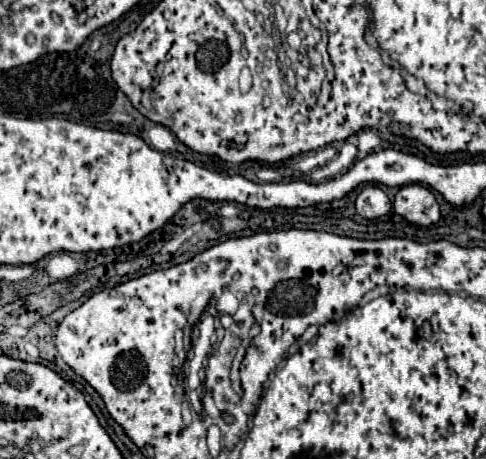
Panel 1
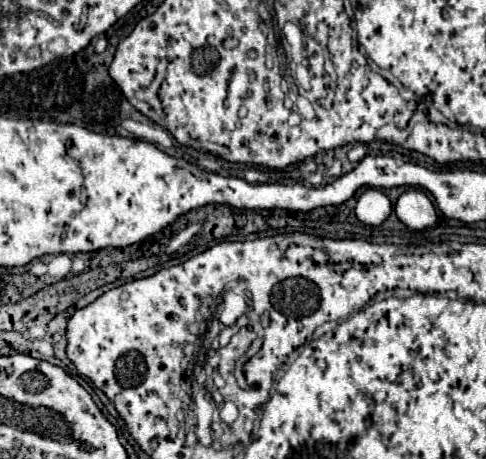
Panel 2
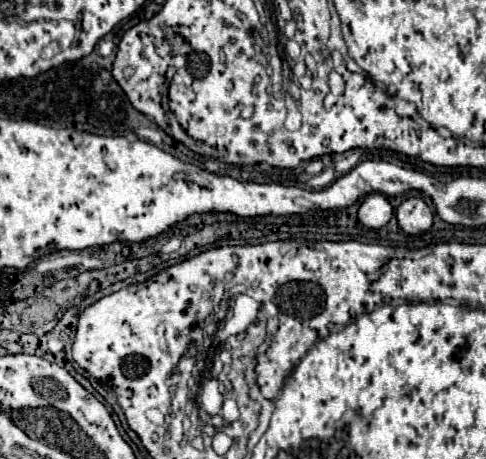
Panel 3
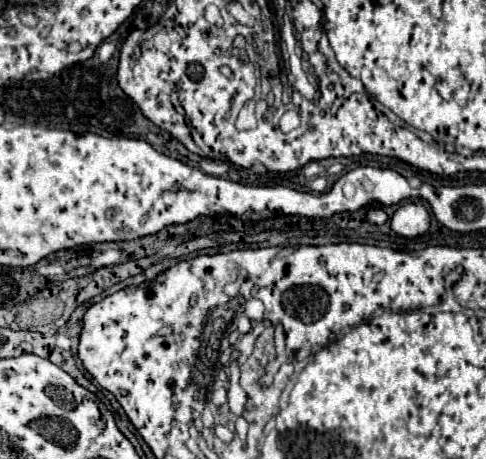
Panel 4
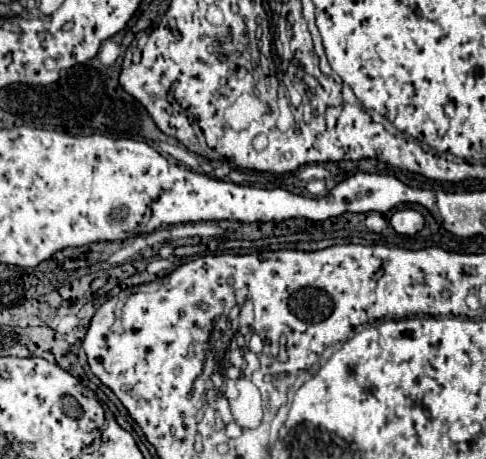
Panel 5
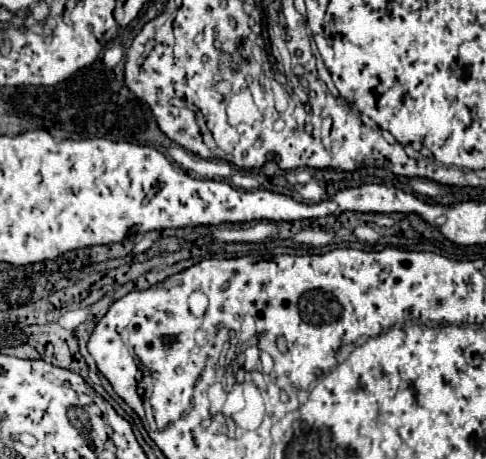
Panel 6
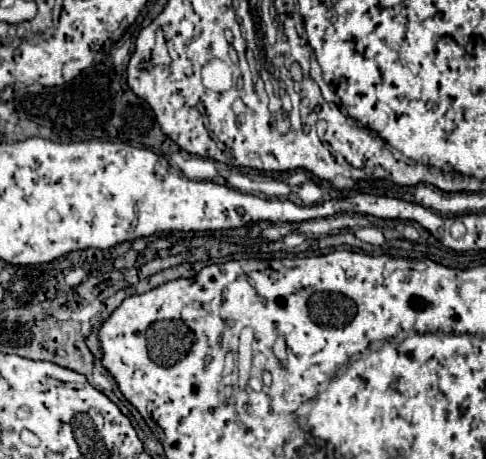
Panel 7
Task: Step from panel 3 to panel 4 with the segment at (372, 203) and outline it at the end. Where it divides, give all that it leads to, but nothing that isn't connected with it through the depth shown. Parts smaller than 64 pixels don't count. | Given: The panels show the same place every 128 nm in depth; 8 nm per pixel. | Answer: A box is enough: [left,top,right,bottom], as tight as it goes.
[366,206,388,226]

